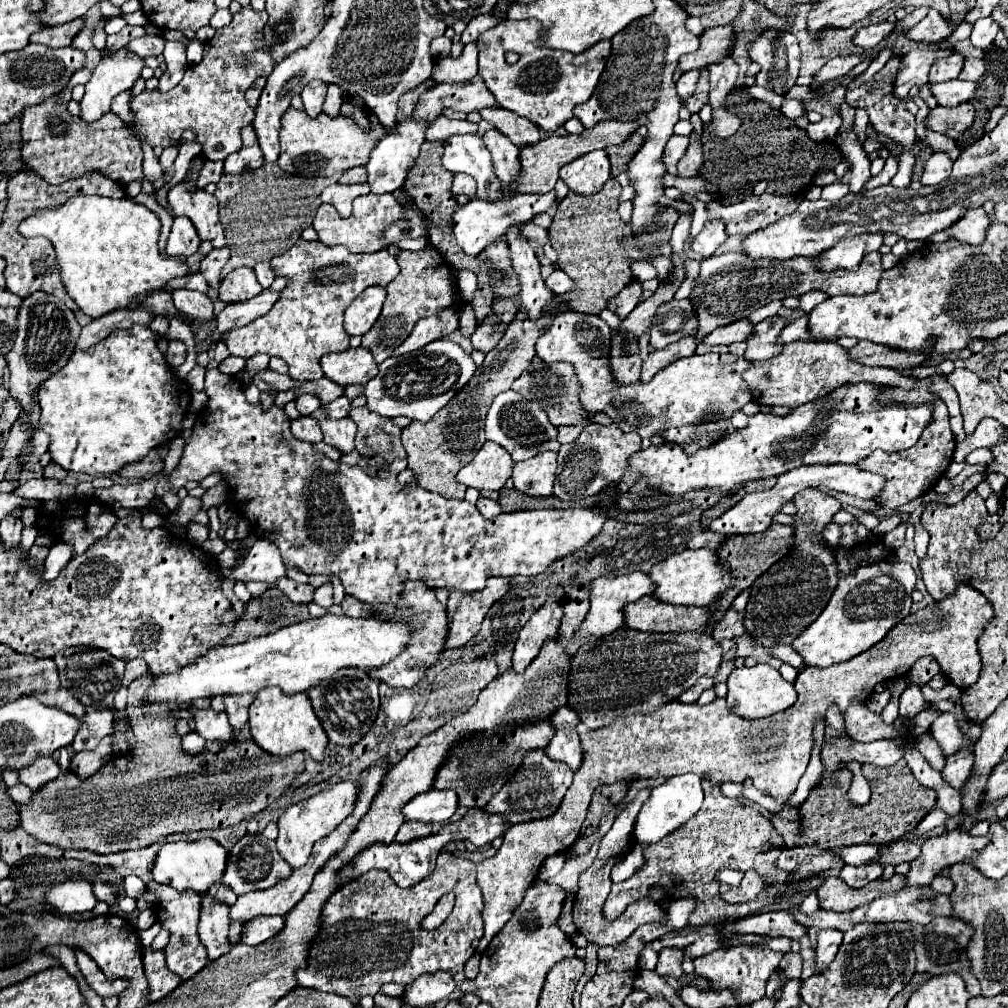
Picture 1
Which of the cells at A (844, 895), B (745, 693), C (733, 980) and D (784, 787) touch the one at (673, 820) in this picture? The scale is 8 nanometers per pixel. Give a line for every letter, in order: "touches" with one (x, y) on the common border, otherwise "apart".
A: apart
B: apart
C: apart
D: touches (685, 773)

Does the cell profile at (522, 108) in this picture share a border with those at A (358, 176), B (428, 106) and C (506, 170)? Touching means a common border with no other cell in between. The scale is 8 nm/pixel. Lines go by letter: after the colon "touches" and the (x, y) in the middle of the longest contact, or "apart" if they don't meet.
A: apart
B: touches (488, 89)
C: apart

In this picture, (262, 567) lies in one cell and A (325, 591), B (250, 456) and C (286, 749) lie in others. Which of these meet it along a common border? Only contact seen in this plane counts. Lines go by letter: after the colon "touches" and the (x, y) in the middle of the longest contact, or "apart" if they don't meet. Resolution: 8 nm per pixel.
A: apart
B: touches (274, 544)
C: apart

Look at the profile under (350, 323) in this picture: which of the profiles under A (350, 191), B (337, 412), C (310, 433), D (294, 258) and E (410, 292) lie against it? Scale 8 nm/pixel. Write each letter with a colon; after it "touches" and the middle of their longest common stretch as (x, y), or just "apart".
A: apart
B: apart
C: apart
D: touches (352, 301)
E: touches (378, 315)

